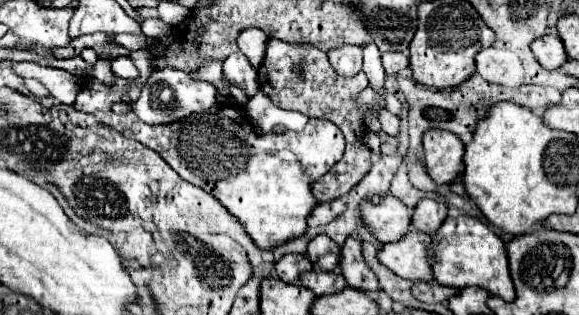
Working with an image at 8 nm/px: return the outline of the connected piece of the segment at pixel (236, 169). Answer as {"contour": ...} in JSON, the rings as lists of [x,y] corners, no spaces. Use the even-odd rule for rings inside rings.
{"contour":[[[117,77],[113,87],[107,87],[97,79],[91,79],[91,83],[85,83],[83,91],[77,95],[75,109],[95,115],[101,123],[113,127],[121,135],[157,151],[181,179],[201,187],[203,191],[213,195],[231,215],[235,215],[235,219],[239,219],[239,223],[259,249],[271,249],[283,241],[295,239],[305,233],[307,217],[317,205],[315,197],[311,195],[311,181],[313,177],[325,175],[343,157],[345,151],[345,137],[339,131],[339,127],[335,127],[335,123],[325,119],[309,119],[303,131],[287,131],[283,135],[271,131],[267,135],[261,135],[251,127],[251,123],[247,123],[245,117],[239,125],[227,117],[227,109],[221,109],[219,113],[191,115],[189,119],[171,125],[147,125],[139,121],[139,117],[133,111],[129,111],[127,115],[115,115],[111,111],[111,105],[115,101],[121,101],[125,93],[129,93],[129,81],[125,79]]]}

